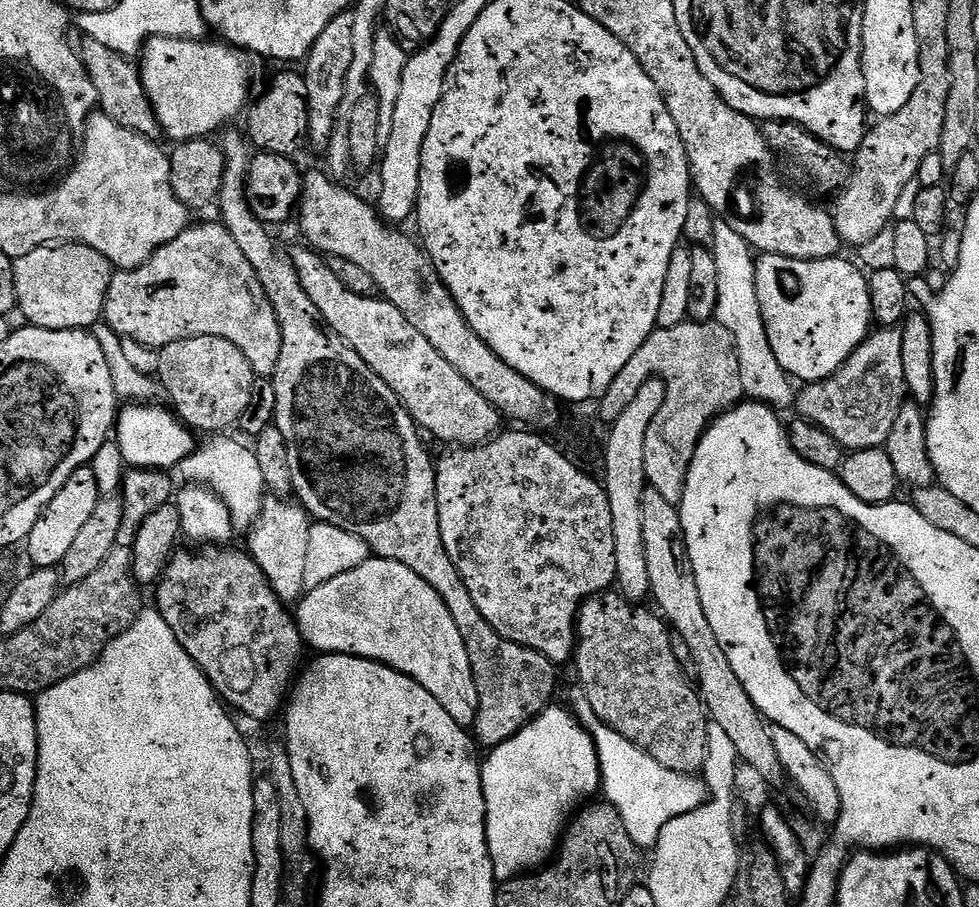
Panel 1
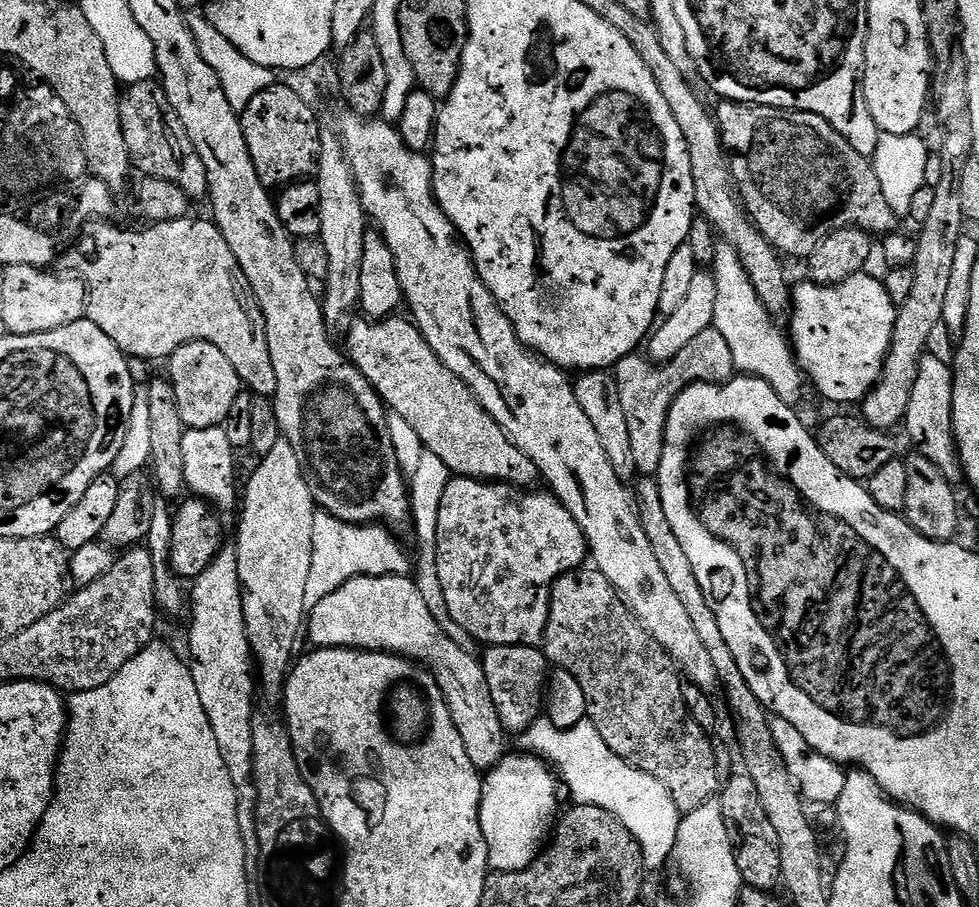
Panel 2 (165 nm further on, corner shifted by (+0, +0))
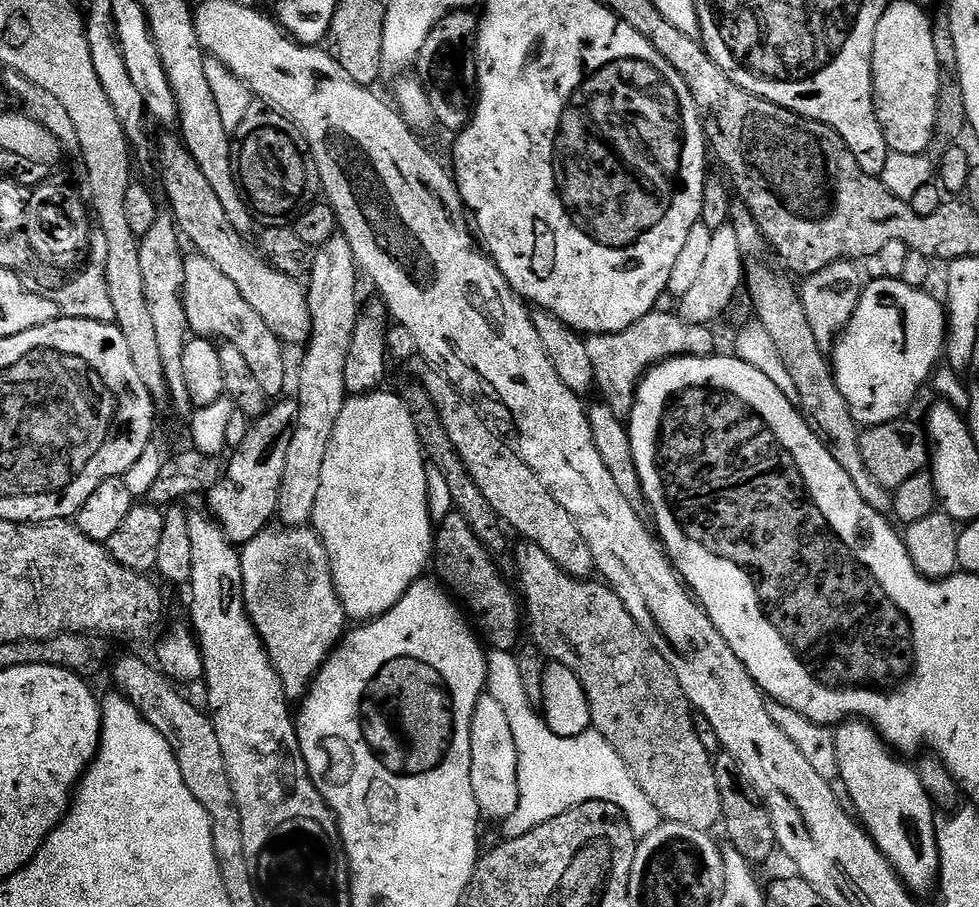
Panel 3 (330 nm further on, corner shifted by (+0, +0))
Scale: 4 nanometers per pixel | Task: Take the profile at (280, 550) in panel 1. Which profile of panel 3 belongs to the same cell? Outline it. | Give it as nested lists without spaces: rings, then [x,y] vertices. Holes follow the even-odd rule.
[[[343,234],[332,236],[330,242],[315,249],[312,271],[306,280],[312,335],[303,349],[298,395],[300,409],[290,450],[286,450],[286,470],[280,487],[278,520],[289,528],[298,528],[311,521],[318,486],[322,486],[322,462],[326,462],[326,450],[332,441],[338,414],[342,414],[342,406],[350,395],[346,390],[346,358],[362,307],[361,301],[356,301],[356,276],[356,255]]]

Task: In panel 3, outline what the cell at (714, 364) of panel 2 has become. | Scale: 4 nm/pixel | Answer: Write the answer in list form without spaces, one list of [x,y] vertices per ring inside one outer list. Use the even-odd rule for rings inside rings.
[[[657,310],[646,314],[634,326],[614,334],[589,336],[584,341],[590,366],[594,366],[595,387],[614,414],[626,418],[636,401],[636,387],[644,375],[658,364],[676,356],[711,356],[717,351],[716,336],[706,324],[688,324],[675,311]]]

